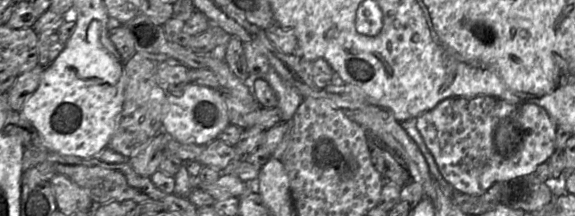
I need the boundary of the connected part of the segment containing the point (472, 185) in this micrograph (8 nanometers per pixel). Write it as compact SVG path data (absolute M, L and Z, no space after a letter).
M478 96L474 98L450 97L438 103L433 109L423 113L416 118L416 128L419 131L428 151L431 153L442 177L454 188L462 193L480 195L485 193L497 182L518 181L523 177L532 175L537 167L548 162L555 151L557 124L548 112L535 104L512 104L491 96Z

